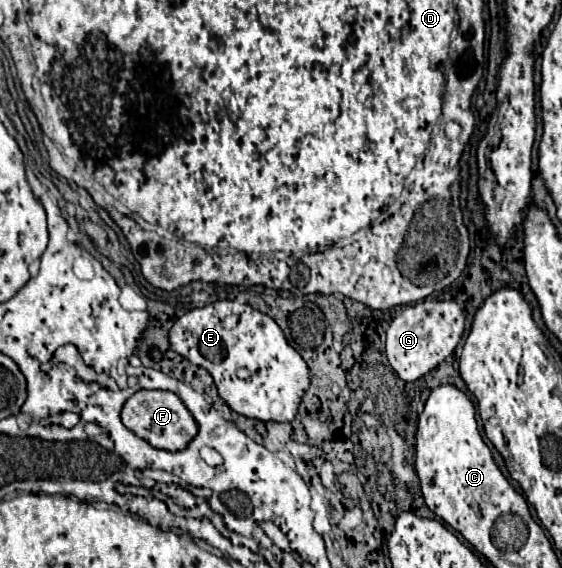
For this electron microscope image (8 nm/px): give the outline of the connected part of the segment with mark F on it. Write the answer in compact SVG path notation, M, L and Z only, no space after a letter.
M139 390L139 392L135 392L125 402L121 420L133 434L137 434L139 438L143 438L153 448L159 448L159 450L169 450L169 452L185 450L185 446L197 436L195 418L189 414L189 410L181 402L181 398L169 390Z

